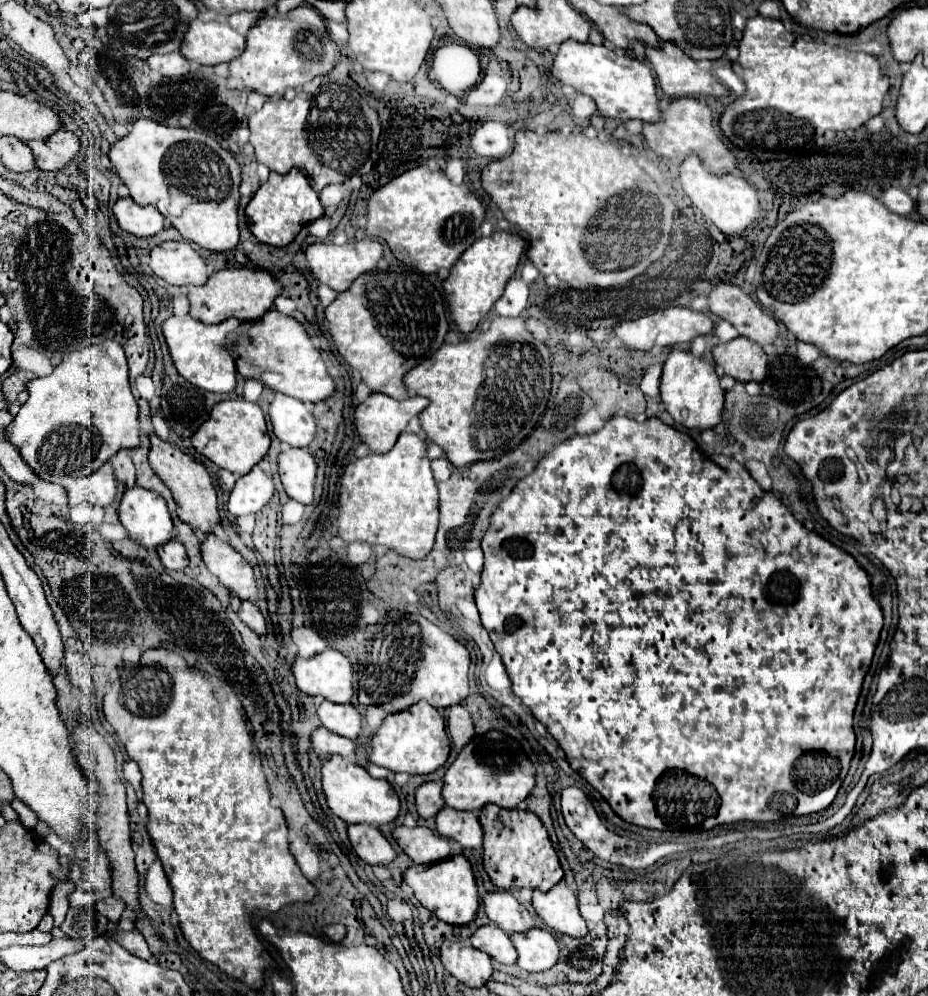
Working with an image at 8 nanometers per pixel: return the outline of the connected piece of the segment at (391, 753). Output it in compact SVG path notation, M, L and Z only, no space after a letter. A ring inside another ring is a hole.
M420 701L400 713L390 713L384 719L384 723L380 725L380 729L374 733L370 741L368 761L386 767L394 773L426 775L442 767L448 755L450 755L450 739L446 735L444 717L436 707Z

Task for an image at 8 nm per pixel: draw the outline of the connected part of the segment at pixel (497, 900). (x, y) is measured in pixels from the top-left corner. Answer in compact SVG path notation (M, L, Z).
M486 893L482 897L484 911L492 923L496 923L506 935L522 933L534 927L534 921L526 907L522 907L510 893Z

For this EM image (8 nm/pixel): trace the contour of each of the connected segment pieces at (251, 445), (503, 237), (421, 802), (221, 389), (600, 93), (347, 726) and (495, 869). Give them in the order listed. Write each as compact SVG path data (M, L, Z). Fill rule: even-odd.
M228 399L212 409L210 419L204 421L194 433L192 443L200 455L208 457L218 467L228 469L234 475L246 475L266 455L270 447L270 437L260 405L246 399Z
M494 231L490 237L476 239L456 261L456 265L452 267L442 287L450 309L450 319L462 333L474 331L476 325L492 309L492 305L500 299L508 279L516 271L516 265L520 261L520 255L524 253L524 247L526 247L526 241L520 235Z
M428 781L416 789L416 811L422 819L434 817L444 805L446 803L442 799L442 785L440 783Z
M190 315L184 317L170 317L162 325L162 333L170 351L170 357L174 361L174 367L178 373L190 381L192 385L214 391L214 393L230 393L236 387L236 365L230 355L230 347L226 345L226 339L232 331L240 327L240 321L230 317L216 325L200 323L198 319L192 319Z
M564 41L554 57L552 75L560 83L572 85L576 91L592 97L598 111L606 117L618 117L622 121L640 119L644 123L656 123L656 119L660 119L656 83L650 67L642 61L606 49L604 45Z
M322 701L318 705L318 717L322 721L322 725L326 729L330 729L332 733L344 735L348 739L356 739L360 733L360 713L356 707L352 707L350 703L338 705L332 701Z
M486 805L480 811L478 819L484 829L484 869L496 889L538 887L540 891L548 891L564 877L564 871L548 839L548 833L532 811L510 811L498 805Z

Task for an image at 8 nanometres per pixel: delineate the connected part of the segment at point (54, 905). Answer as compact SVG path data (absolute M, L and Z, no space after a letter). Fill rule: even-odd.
M58 883L50 895L50 915L54 917L54 927L60 927L68 911L68 895L76 889L74 883Z

